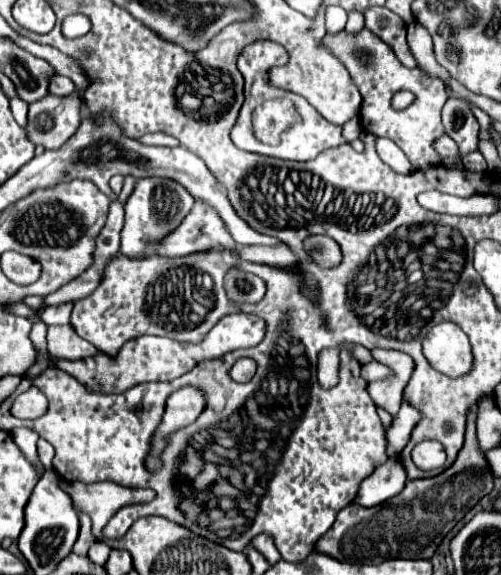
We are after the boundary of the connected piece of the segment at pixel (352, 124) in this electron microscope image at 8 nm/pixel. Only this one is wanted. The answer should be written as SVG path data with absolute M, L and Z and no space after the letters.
M354 116L350 122L346 122L344 126L344 138L348 140L348 142L354 142L358 136L360 136L360 132L362 132L362 126L360 126L360 118L358 116Z

